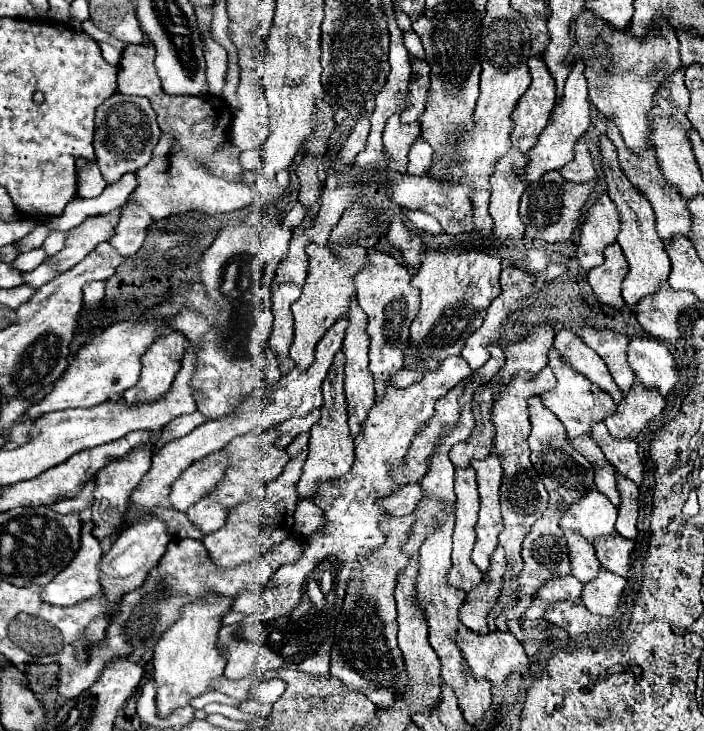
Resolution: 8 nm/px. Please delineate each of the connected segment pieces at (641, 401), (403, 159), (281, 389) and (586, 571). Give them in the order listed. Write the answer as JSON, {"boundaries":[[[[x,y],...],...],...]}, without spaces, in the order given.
{"boundaries":[[[[638,381],[632,385],[630,393],[618,405],[618,411],[612,417],[606,417],[604,423],[612,437],[616,439],[636,439],[642,429],[664,411],[664,397],[658,391],[648,391]]],[[[398,113],[392,115],[384,129],[384,147],[392,155],[392,161],[396,165],[396,171],[404,173],[408,165],[408,151],[414,145],[416,137],[420,137],[422,129],[420,123],[402,123]]],[[[340,317],[328,331],[326,335],[318,341],[316,345],[316,361],[310,369],[306,371],[298,371],[296,367],[284,375],[278,383],[270,385],[272,393],[268,391],[266,397],[250,397],[248,401],[244,401],[240,405],[240,409],[220,417],[220,419],[212,419],[212,421],[206,421],[204,425],[196,427],[192,433],[188,433],[186,437],[180,437],[176,441],[170,441],[168,445],[164,445],[162,449],[158,449],[154,455],[152,455],[152,467],[150,471],[144,475],[144,479],[140,481],[138,489],[132,493],[132,499],[130,499],[130,509],[128,509],[128,519],[126,519],[126,525],[130,521],[136,521],[138,519],[138,513],[146,513],[148,509],[152,513],[158,513],[166,523],[168,523],[168,531],[174,539],[184,539],[184,537],[192,537],[192,539],[204,539],[204,531],[198,529],[196,525],[192,525],[188,521],[188,517],[176,509],[172,509],[170,505],[170,487],[172,483],[180,477],[180,473],[192,465],[194,461],[206,457],[208,453],[216,451],[216,449],[222,449],[224,445],[228,445],[228,441],[232,441],[234,437],[240,437],[242,433],[250,433],[250,431],[270,431],[274,429],[274,425],[286,421],[288,417],[302,417],[302,415],[308,415],[312,409],[318,409],[322,405],[322,381],[332,365],[332,359],[334,355],[342,349],[342,341],[344,341],[344,329],[348,327],[348,317]]],[[[564,531],[566,541],[568,541],[568,549],[570,549],[570,563],[572,563],[572,575],[582,581],[584,585],[588,581],[596,579],[596,573],[600,571],[600,561],[596,561],[596,551],[592,549],[592,545],[580,537],[580,533],[576,531]]]]}

